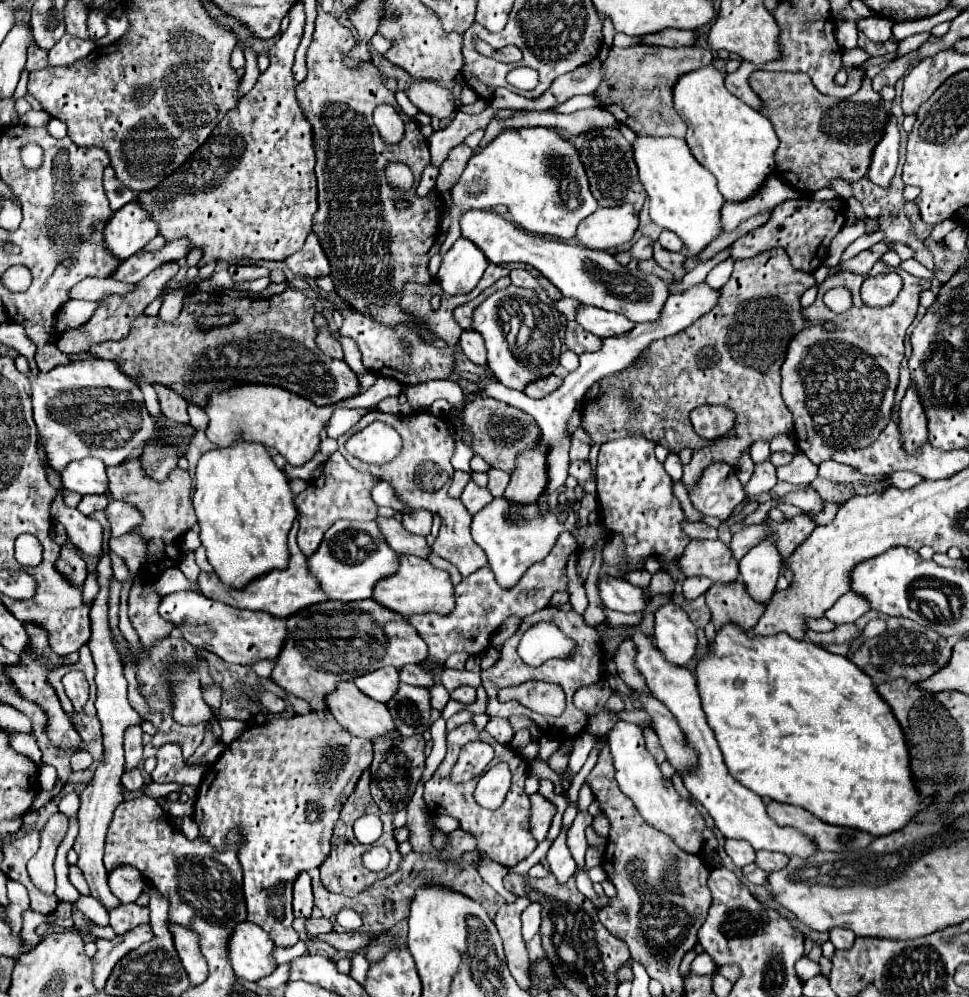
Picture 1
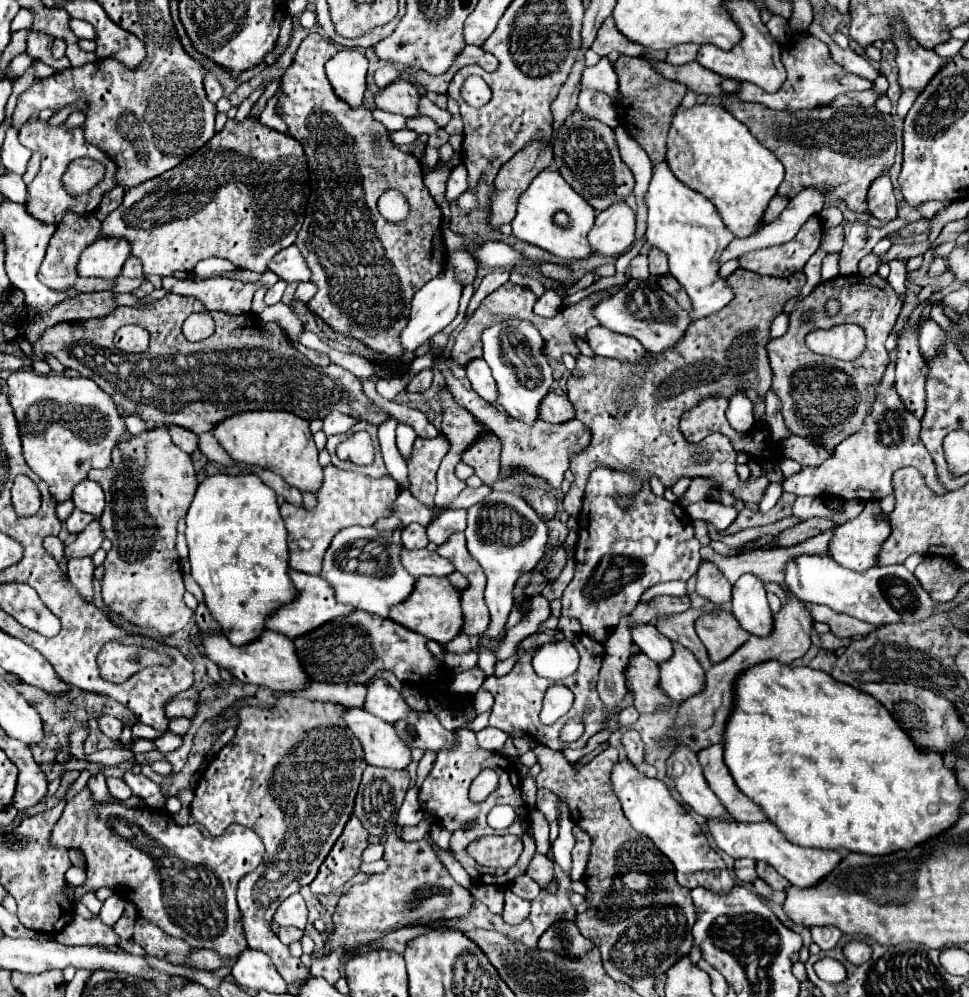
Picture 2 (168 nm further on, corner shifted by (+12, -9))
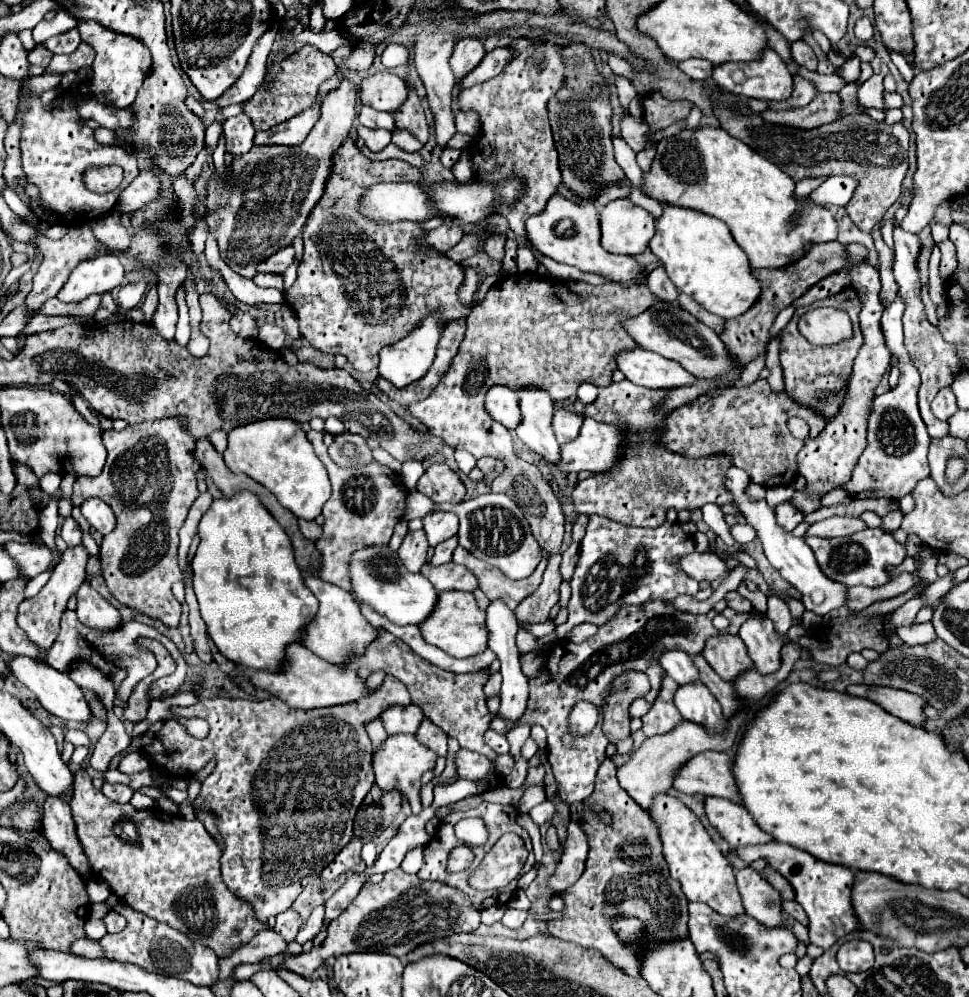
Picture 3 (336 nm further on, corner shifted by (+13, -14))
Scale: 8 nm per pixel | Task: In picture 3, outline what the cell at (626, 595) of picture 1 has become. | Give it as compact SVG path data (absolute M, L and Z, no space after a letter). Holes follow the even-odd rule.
M663 651L659 657L663 671L677 683L689 683L689 679L699 679L691 657L685 651Z

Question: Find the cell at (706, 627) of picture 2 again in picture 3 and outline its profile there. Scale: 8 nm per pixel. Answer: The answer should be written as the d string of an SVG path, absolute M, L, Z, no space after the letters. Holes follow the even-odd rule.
M719 633L707 639L701 655L707 659L713 671L725 681L733 681L739 673L753 667L745 643L737 635L729 633Z

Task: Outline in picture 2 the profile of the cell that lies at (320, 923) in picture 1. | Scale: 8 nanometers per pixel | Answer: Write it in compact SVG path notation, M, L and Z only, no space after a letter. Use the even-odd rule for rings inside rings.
M280 926L280 928L276 928L276 936L280 938L280 942L282 944L292 944L294 940L300 940L302 936L304 936L304 932L302 930L298 930L298 928L288 928L288 926Z

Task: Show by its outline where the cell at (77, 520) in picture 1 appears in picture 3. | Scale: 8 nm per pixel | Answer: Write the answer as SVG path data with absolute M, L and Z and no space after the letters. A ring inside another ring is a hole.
M87 581L81 583L75 597L77 597L77 617L81 623L97 631L111 631L119 627L121 623L119 611L111 603L107 603Z

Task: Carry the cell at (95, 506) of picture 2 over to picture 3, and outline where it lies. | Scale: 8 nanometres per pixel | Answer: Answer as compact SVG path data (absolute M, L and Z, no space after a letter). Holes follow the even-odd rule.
M89 497L81 503L81 513L89 521L89 525L99 531L101 535L107 535L115 527L115 515L107 507L107 503L99 497Z

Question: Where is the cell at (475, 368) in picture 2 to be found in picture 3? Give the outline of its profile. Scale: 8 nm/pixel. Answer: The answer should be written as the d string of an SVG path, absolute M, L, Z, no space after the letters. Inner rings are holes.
M491 385L485 393L485 409L487 413L503 423L507 429L515 429L517 421L521 421L521 413L517 407L517 395L505 385Z

